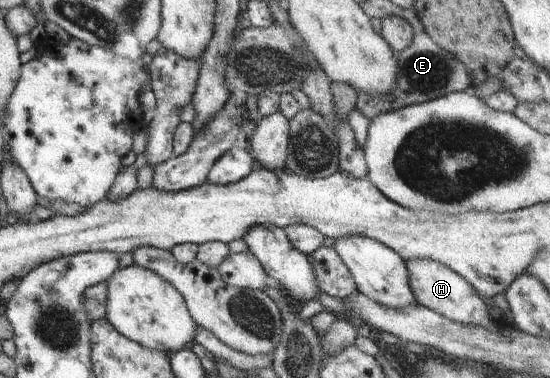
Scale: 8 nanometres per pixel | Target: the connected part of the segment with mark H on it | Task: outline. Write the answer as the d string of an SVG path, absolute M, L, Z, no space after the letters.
M412 259L405 261L409 274L410 288L415 302L425 306L450 320L470 326L485 328L487 331L498 330L500 323L490 318L483 298L478 297L475 288L466 282L457 272L436 261Z

